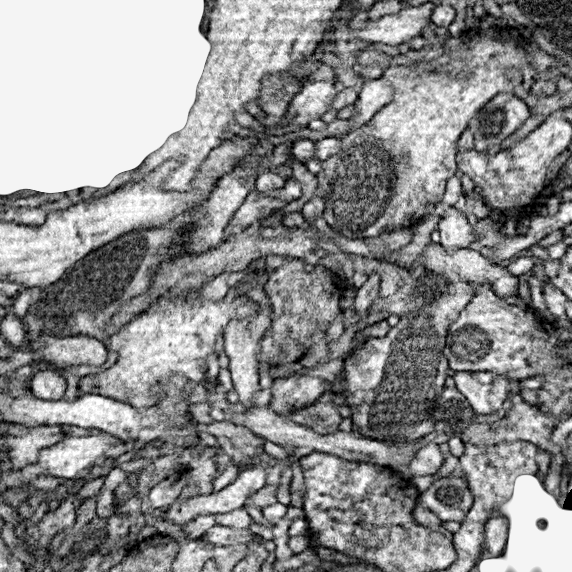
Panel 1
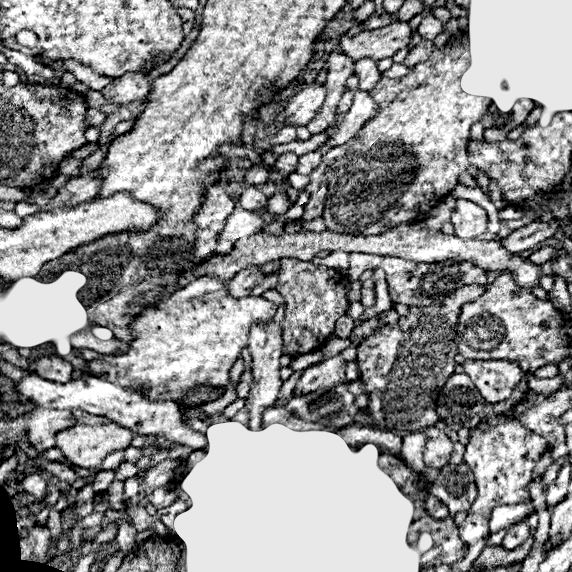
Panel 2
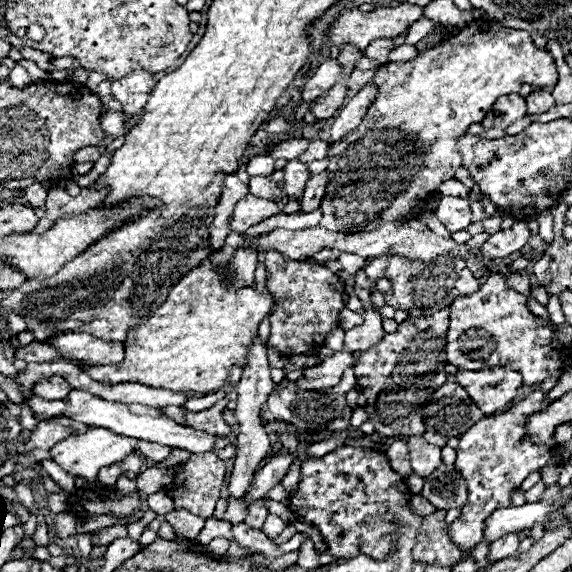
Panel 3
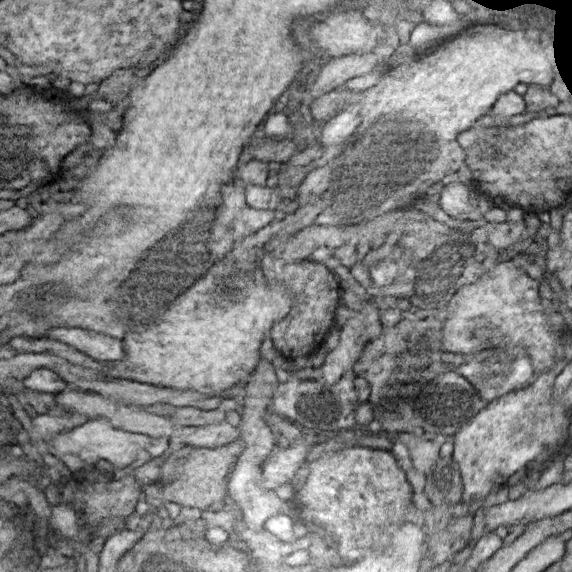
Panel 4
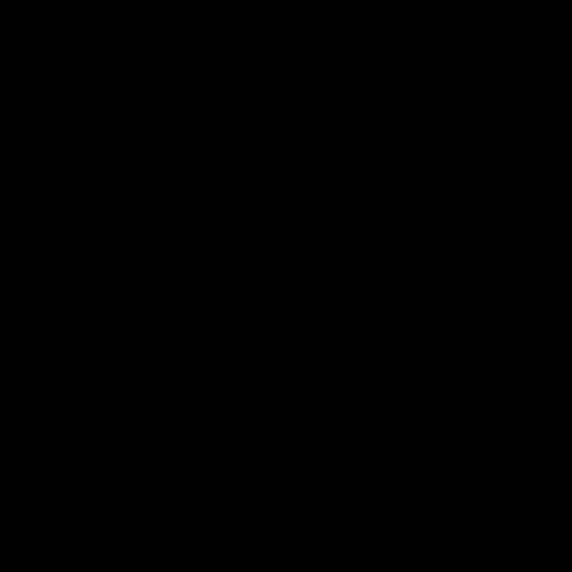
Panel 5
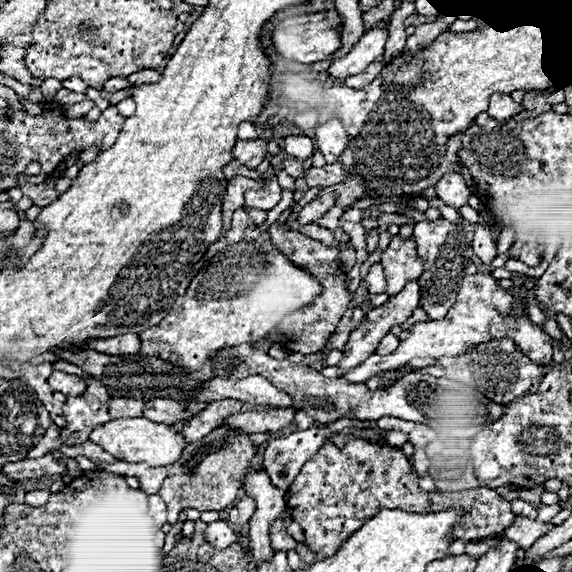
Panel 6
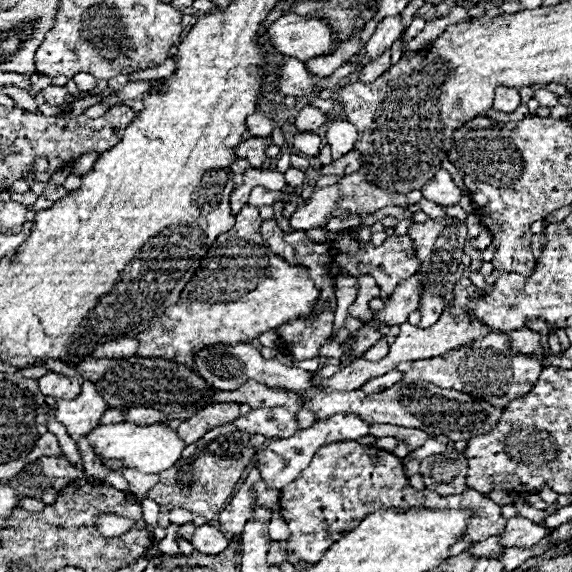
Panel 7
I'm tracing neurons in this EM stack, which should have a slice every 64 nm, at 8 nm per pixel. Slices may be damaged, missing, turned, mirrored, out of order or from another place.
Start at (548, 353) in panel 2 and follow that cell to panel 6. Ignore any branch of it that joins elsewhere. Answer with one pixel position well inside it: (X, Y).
(476, 317)

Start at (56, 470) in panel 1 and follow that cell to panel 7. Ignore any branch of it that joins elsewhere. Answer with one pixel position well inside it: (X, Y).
(151, 448)

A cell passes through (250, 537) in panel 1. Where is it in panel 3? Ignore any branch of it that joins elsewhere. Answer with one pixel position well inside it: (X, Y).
(218, 547)

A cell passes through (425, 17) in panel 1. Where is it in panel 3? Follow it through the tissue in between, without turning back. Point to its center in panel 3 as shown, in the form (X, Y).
(353, 28)

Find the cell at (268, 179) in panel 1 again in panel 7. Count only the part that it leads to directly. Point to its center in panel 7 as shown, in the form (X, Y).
(261, 197)

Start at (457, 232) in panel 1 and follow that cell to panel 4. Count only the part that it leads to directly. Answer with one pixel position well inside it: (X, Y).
(456, 198)

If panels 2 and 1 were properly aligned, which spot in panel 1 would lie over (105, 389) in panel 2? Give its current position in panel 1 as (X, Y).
(95, 402)

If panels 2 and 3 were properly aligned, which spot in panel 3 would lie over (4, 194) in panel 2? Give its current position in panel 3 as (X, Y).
(25, 193)

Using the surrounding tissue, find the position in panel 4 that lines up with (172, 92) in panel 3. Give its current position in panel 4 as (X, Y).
(164, 87)

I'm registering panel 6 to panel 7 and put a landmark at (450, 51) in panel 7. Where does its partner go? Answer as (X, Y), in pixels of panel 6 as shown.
(442, 56)

